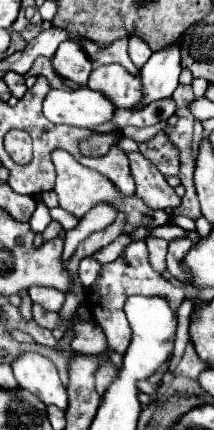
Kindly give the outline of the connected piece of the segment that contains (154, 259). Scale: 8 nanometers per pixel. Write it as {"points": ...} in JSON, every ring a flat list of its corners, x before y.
{"points":[[149,238,147,240,147,250,149,250,149,262,151,262,151,268,155,272,165,272,167,266,165,266,165,256,167,256,167,248,169,244,165,240,159,240,159,238]]}

